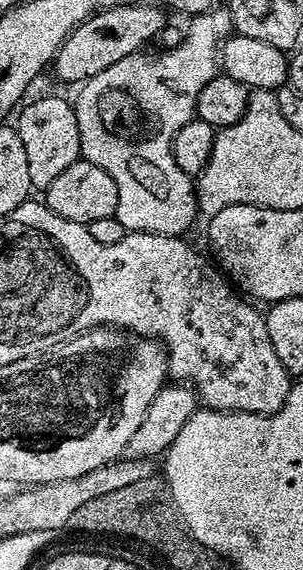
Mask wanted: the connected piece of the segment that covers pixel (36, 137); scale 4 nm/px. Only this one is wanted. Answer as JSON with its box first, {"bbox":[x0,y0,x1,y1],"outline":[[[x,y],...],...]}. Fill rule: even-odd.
{"bbox":[17,97,81,191],"outline":[[[39,97],[30,101],[18,110],[17,128],[25,146],[25,160],[29,163],[31,188],[46,191],[53,179],[58,179],[66,169],[73,167],[75,161],[80,160],[81,131],[77,127],[75,106],[68,98],[66,101],[63,97]]]}

